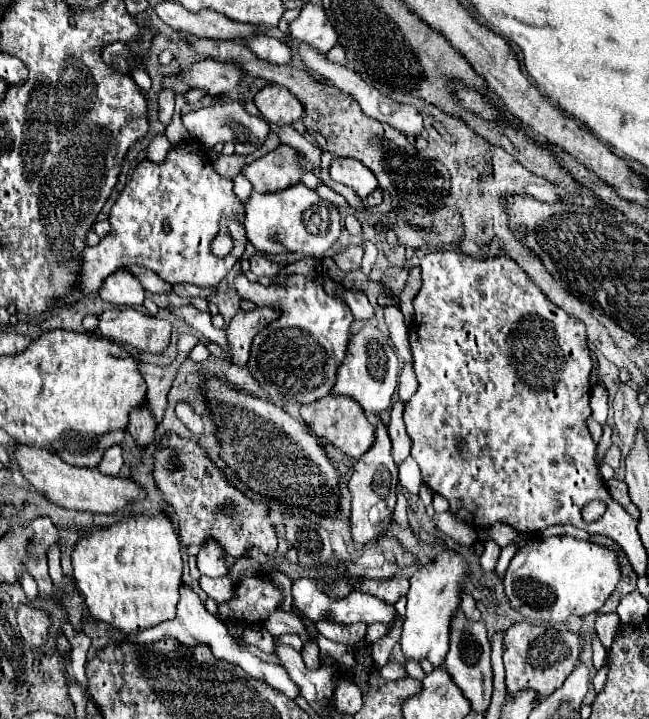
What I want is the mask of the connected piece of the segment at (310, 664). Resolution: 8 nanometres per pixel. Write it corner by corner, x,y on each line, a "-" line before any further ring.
313,639
303,647
301,655
303,655
303,661
305,661
307,669
319,669
319,667
321,667
321,661
319,661
319,647
317,647
317,643
315,643

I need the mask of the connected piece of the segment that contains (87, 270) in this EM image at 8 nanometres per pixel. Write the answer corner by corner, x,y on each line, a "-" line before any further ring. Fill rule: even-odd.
195,141
179,143
169,149
163,163
141,161
137,165
131,181
125,185
123,193
119,195
119,199
111,207
111,215
109,215
111,231
101,239
101,243
97,247
85,247
85,251
83,251
83,267
81,267
83,269
83,283
79,287
85,295
91,295
91,293
97,295
99,289
103,287
103,281
111,273
115,273
123,267
131,267
131,265
151,269
153,273
157,273
161,279
165,279
171,285
191,283
197,287
211,287
211,285
219,285
223,281
223,277
231,271
235,261
239,261
239,257
245,251
245,243
247,243
245,229
239,221
229,223
229,235
233,239
231,253
225,257
217,257
211,251
211,243
219,233
217,221
223,215
231,217
231,215
241,213
241,205
233,195
233,179
221,177
213,169
213,163
209,161
209,157
197,153
197,147
199,145
-
165,221
169,223
169,231
163,229

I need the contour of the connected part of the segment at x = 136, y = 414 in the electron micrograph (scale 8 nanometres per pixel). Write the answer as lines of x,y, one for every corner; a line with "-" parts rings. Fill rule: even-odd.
143,405
141,409
135,409
129,415
129,427
127,427
127,431
131,433
131,437
135,439
135,445
141,451
147,445
153,443
153,439
155,439
155,421
153,421
147,405

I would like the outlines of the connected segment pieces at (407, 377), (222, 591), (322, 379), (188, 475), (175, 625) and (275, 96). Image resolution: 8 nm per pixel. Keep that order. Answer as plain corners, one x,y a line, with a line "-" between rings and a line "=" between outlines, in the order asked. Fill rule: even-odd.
403,365
401,375
399,375
399,401
403,401
403,405
407,405
407,401
411,401
411,395
415,395
417,389
417,379
413,373
413,365
=
223,575
219,579
209,579
209,577
199,577
199,585
201,589
213,597
217,603
225,603
233,597
233,589
235,589
235,583
233,579
229,579
229,575
=
241,273
235,279
235,287
241,299
251,301
257,307
279,311
279,317
255,335
247,363
251,377
267,391
269,401
287,407
309,405
327,397
333,391
337,369
347,357
351,337
353,313
345,299
327,295
313,275
289,275
285,283
263,287
261,283
247,281
=
177,435
163,437
161,449
155,453
153,477
165,495
165,501
173,507
179,535
185,537
185,545
201,545
211,537
233,557
243,555
247,549
261,549
267,555
275,553
277,533
267,519
267,505
247,501
235,487
231,487
195,441
=
185,585
181,587
181,599
179,599
179,603
177,603
177,615
175,615
175,619
173,619
173,621
167,621
167,623
161,623
161,625
157,625
157,627
145,631
145,633
147,633
147,635
143,637
143,643
155,643
155,641
161,641
163,637
171,637
171,639
179,641
181,645
185,645
185,647
189,647
189,649
195,649
195,647
199,647
199,645
207,645
219,661
227,661
227,663
231,663
231,665
239,665
239,667
241,667
243,671
247,671
251,677
261,679
261,681
269,683
269,685
273,685
275,689
283,691
289,699
295,699
297,693
299,693
299,687
289,679
289,675
287,675
287,671
285,671
283,667
265,663
265,661
261,661
259,657
255,657
247,647
243,647
243,643
241,643
235,635
229,633
229,629
225,627
225,623
221,623
215,615
211,615
211,613
205,609
205,605
201,603
201,599
197,597
197,593
193,593
193,591
191,591
189,587
185,587
=
271,85
261,89
255,95
255,105
263,119
267,119
273,125
291,125
301,119
303,115
303,105
301,101
285,87

